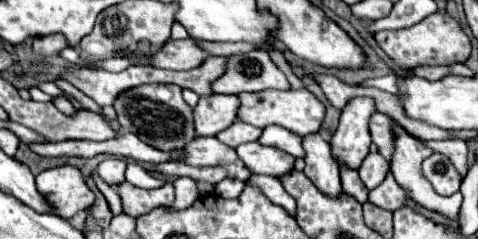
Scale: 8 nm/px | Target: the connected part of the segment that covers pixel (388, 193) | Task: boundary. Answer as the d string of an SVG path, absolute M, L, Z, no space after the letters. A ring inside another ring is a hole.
M389 170L385 180L376 188L368 193L368 199L388 211L396 211L406 205L406 201L410 199L406 191L395 181L391 171Z

